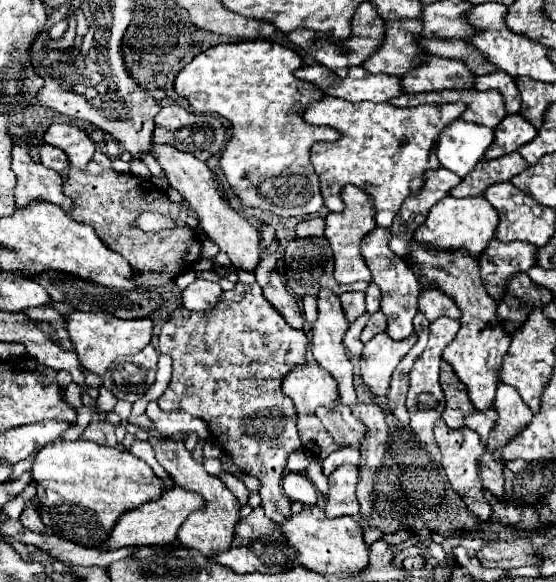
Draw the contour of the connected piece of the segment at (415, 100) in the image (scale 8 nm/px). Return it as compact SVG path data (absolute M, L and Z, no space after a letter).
M444 90L444 92L430 92L430 94L402 94L390 100L392 106L420 106L420 104L444 104L444 102L464 102L466 110L462 120L482 124L494 128L506 116L502 96L496 90L478 92L478 90Z

